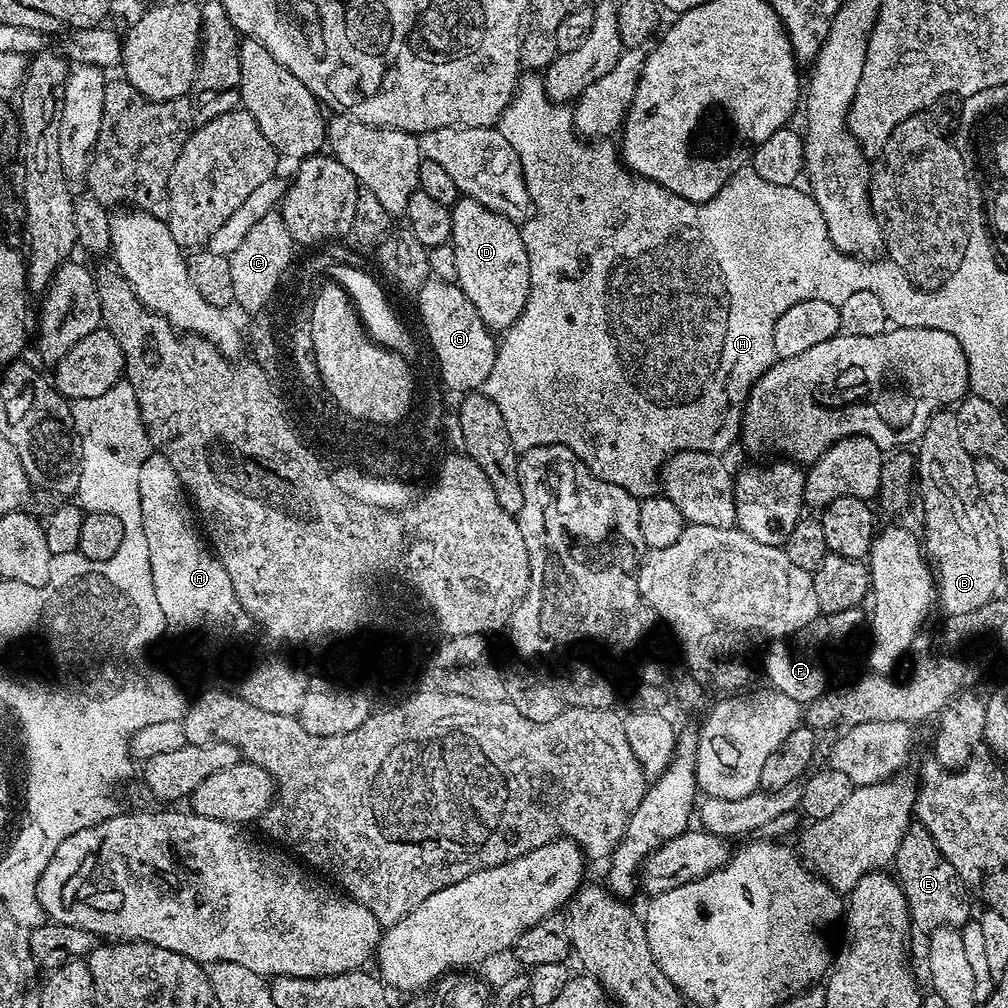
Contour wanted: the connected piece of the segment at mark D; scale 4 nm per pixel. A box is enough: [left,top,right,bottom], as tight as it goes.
[451,198,530,333]

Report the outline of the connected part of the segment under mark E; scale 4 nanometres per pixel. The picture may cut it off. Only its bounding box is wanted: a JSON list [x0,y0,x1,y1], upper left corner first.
[892,822,971,934]

